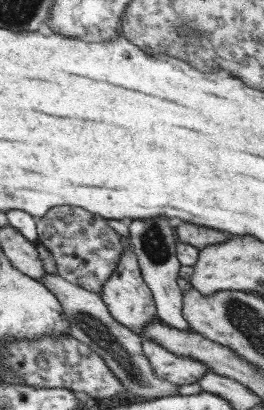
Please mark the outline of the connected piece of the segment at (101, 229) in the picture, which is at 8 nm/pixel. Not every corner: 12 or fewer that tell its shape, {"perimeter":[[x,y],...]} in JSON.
{"perimeter":[[55,206],[35,221],[57,275],[99,295],[123,252],[107,219]]}

